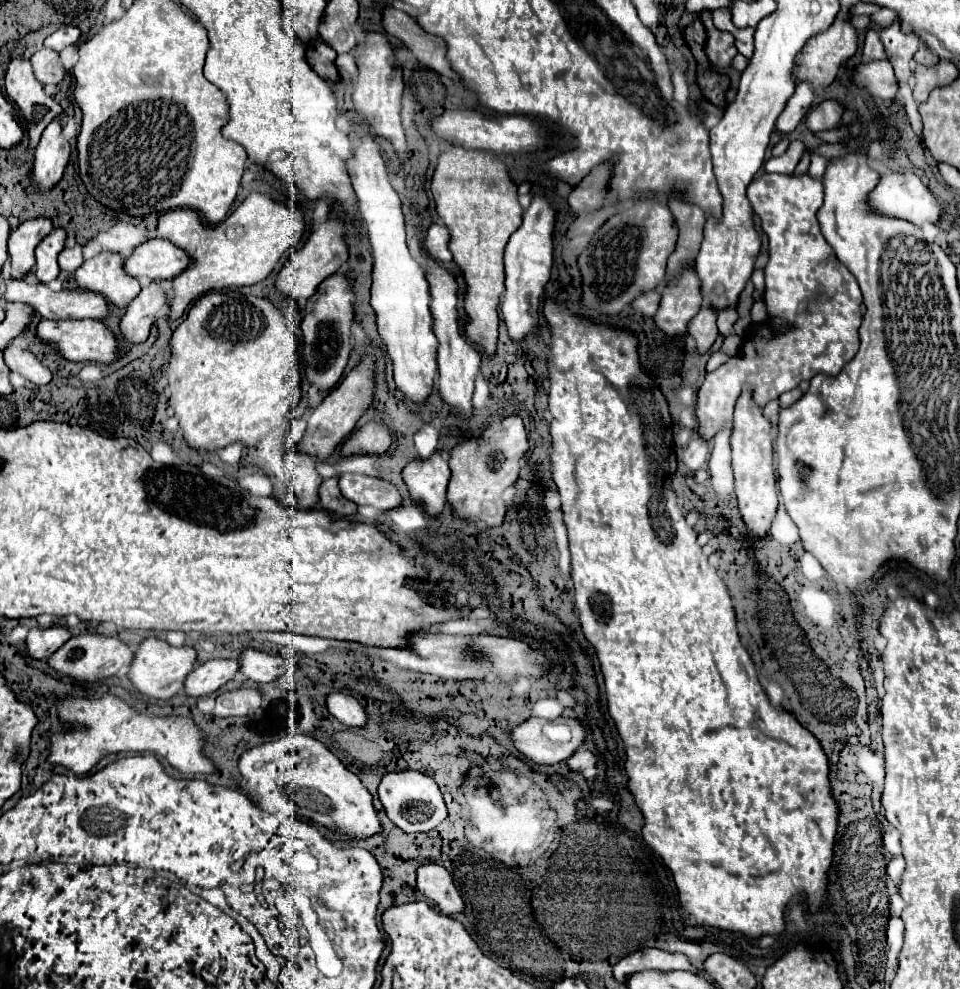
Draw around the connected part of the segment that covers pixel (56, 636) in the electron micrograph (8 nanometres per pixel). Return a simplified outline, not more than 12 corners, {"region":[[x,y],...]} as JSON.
{"region":[[65,627],[31,629],[29,655],[47,659],[73,635]]}

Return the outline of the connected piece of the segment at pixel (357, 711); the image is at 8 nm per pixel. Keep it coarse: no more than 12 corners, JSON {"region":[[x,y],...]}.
{"region":[[347,693],[327,695],[327,709],[345,727],[365,727],[365,707]]}

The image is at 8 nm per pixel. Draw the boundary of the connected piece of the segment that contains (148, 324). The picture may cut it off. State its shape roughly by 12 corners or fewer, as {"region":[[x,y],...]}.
{"region":[[157,281],[129,303],[121,321],[125,343],[149,337],[167,303]]}

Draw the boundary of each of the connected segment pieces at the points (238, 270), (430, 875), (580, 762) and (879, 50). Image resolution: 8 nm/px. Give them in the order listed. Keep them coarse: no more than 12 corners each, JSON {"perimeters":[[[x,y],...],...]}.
{"perimeters":[[[251,193],[219,225],[193,209],[157,231],[193,257],[169,317],[263,281],[305,233],[301,211]],[[435,863],[417,869],[417,889],[445,915],[465,911],[451,873]],[[581,749],[567,761],[573,771],[597,765],[589,749]],[[871,29],[865,37],[863,61],[887,59],[879,33]]]}

